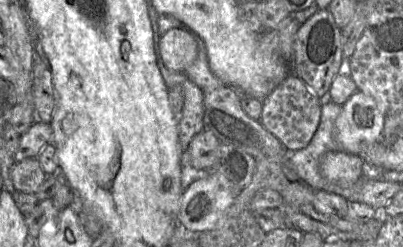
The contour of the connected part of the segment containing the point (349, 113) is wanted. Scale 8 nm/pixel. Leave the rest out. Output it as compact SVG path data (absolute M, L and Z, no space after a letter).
M357 91L355 94L353 94L353 95L343 104L342 110L341 110L341 112L340 112L340 114L339 114L339 116L338 116L338 118L336 119L336 123L335 123L336 138L337 138L337 141L339 142L339 144L340 144L340 146L341 146L341 149L342 149L343 151L348 152L348 153L351 153L351 154L355 154L355 155L360 156L360 157L362 158L362 160L363 160L363 165L364 165L364 163L366 163L366 161L363 159L363 145L372 144L372 143L375 143L375 142L381 140L381 134L382 134L383 129L384 129L386 117L387 117L387 116L379 109L379 107L378 107L376 101L374 100L373 97L371 97L371 96L369 96L369 95L367 95L367 94L363 93L363 92L361 92L361 91Z

